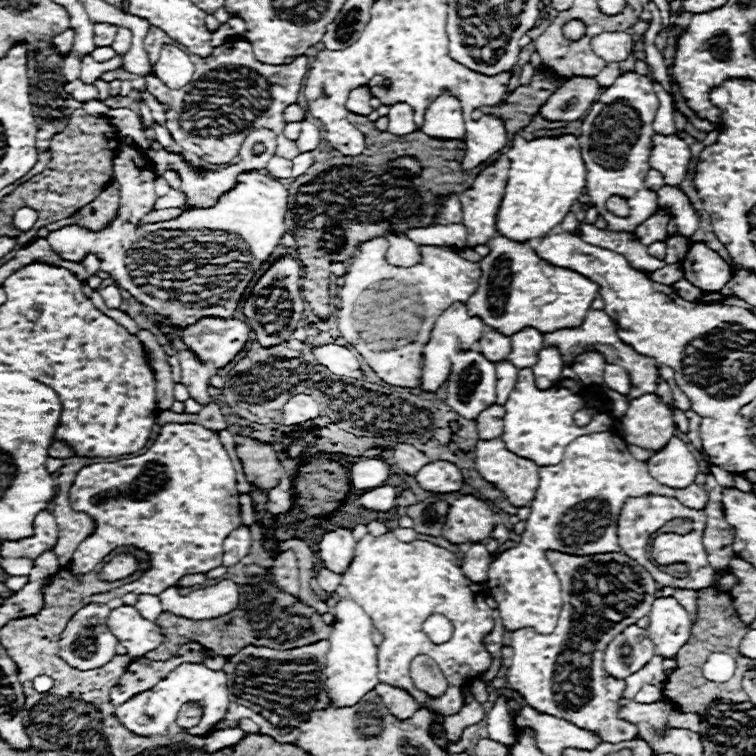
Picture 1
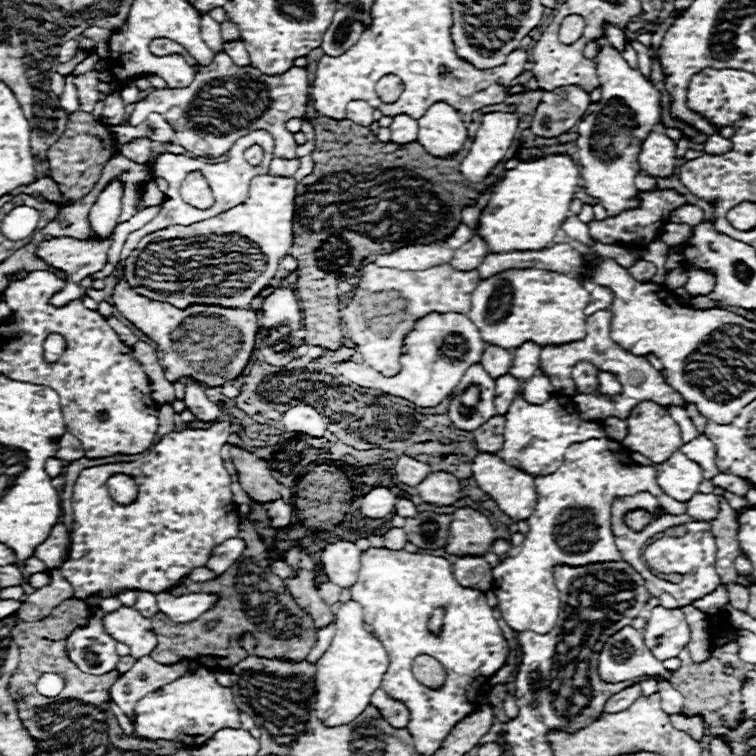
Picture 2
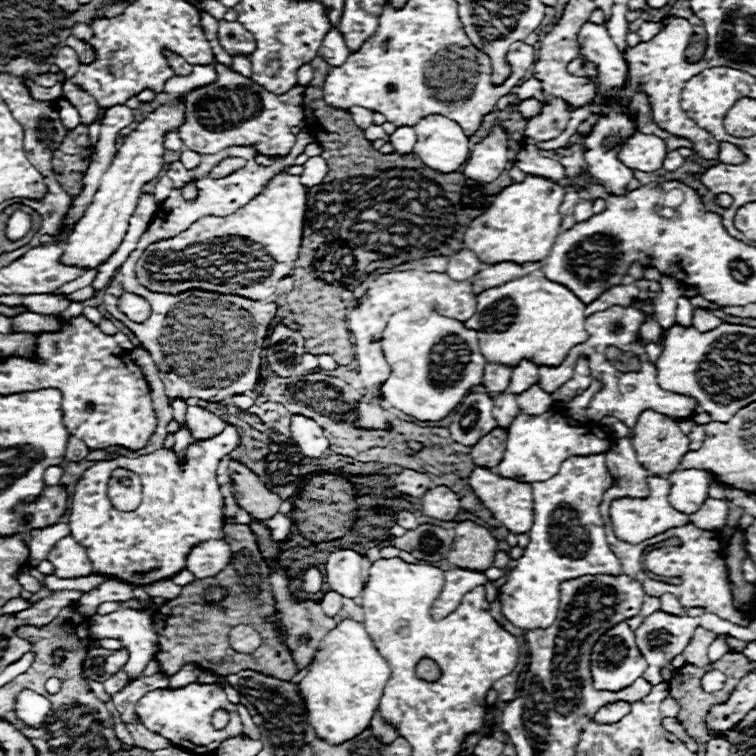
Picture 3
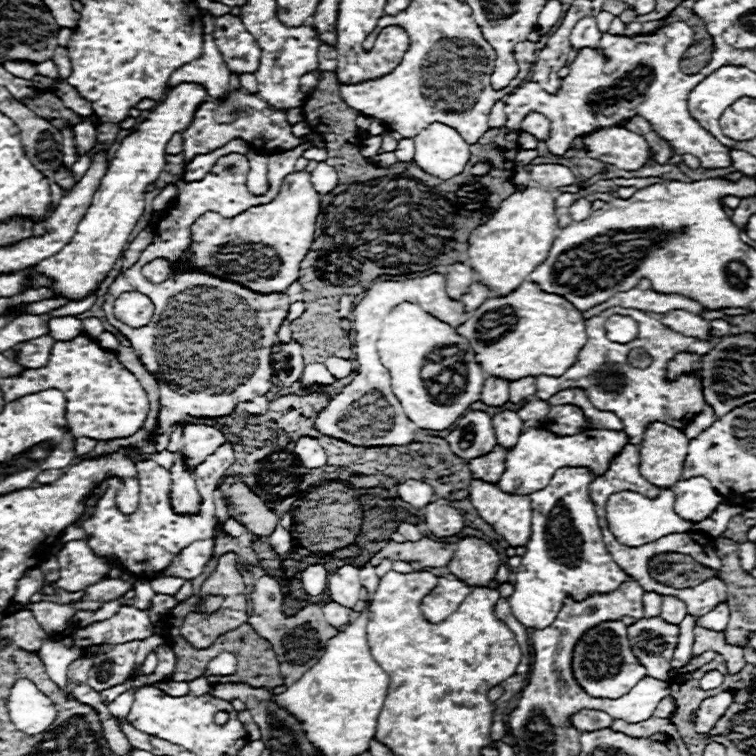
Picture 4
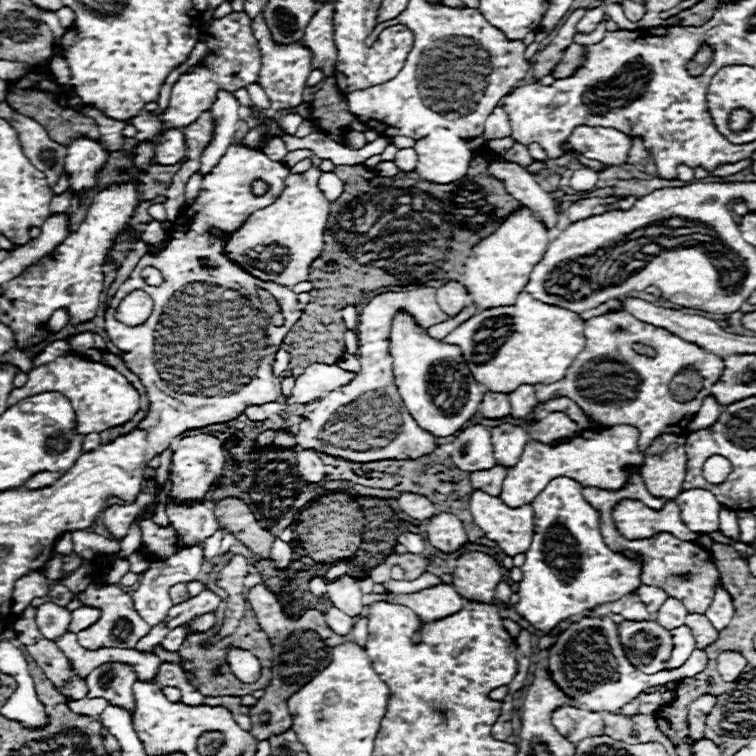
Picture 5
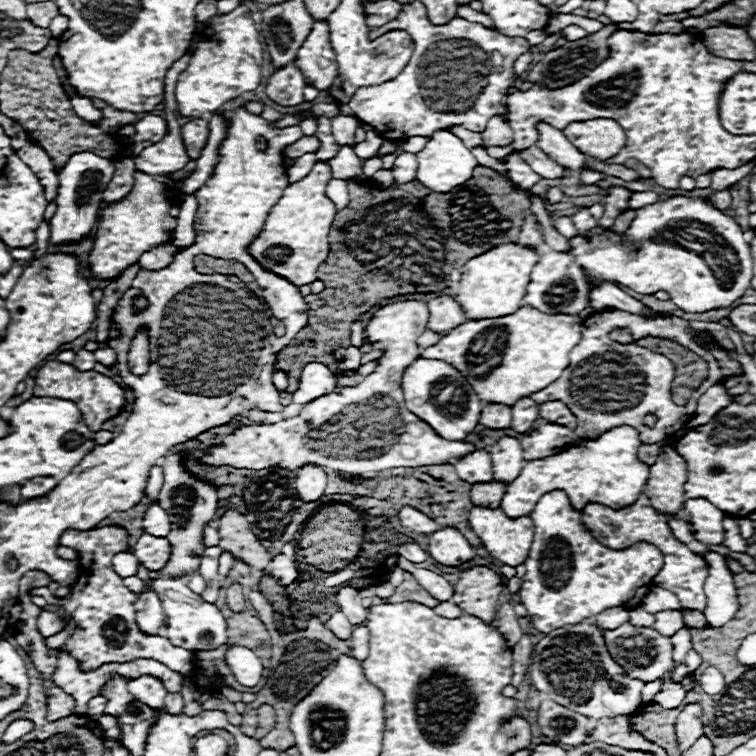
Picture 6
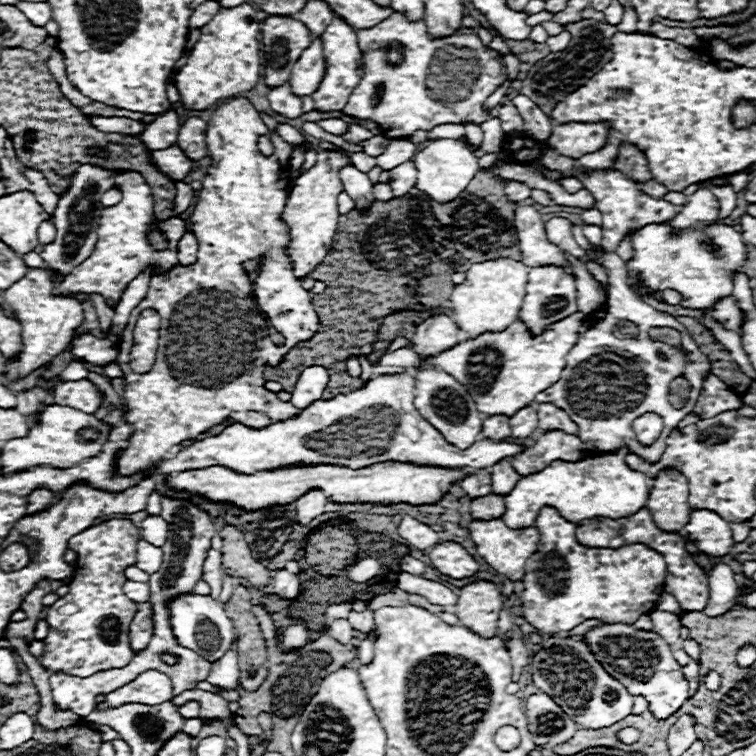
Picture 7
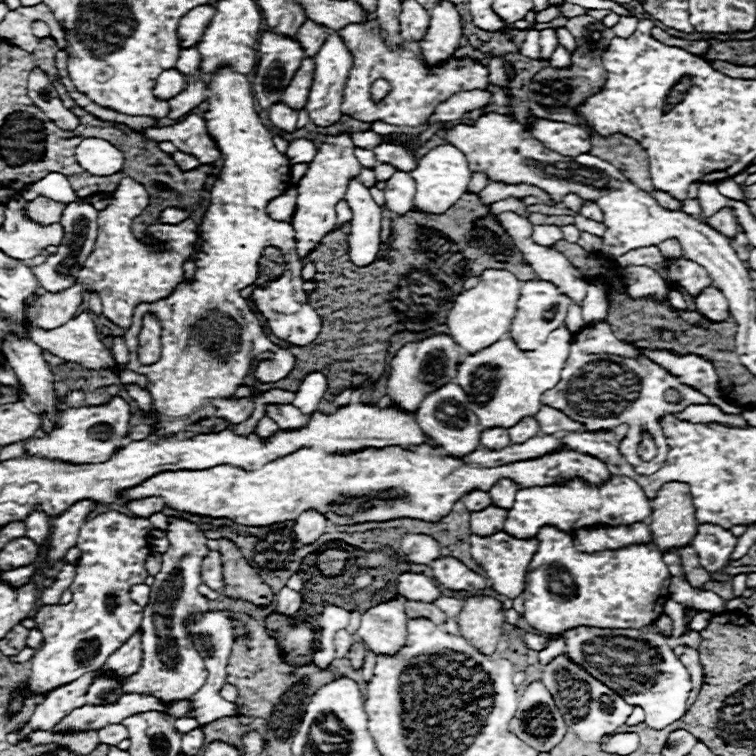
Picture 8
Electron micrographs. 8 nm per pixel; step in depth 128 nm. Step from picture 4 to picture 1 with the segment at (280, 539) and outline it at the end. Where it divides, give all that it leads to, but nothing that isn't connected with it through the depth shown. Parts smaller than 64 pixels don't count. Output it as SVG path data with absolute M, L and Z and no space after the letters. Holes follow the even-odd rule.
M274 488L268 492L268 502L266 502L266 508L270 514L278 516L278 514L284 514L292 508L292 494L290 492L282 492L280 488Z

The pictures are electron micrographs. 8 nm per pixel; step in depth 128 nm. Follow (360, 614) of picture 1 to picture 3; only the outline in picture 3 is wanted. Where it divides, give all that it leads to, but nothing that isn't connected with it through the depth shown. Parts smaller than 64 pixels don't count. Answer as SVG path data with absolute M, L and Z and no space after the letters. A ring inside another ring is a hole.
M348 618L330 630L308 674L298 684L298 692L308 710L308 722L314 726L316 736L334 746L362 734L372 722L388 678L390 668L374 648L362 622Z

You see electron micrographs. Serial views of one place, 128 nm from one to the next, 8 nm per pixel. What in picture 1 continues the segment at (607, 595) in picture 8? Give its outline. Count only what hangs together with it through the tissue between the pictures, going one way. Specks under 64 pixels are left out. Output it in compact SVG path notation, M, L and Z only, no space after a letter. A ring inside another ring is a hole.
M600 432L600 434L588 434L574 440L564 454L562 464L540 468L540 486L534 496L534 502L530 504L530 516L526 520L526 530L522 534L522 546L504 550L500 558L496 558L490 564L488 570L488 592L498 602L500 618L506 626L506 630L520 630L520 628L534 628L540 634L550 634L556 628L558 614L560 614L560 582L556 578L556 572L552 570L550 562L546 560L546 550L556 550L564 554L574 556L590 556L590 554L608 554L608 552L620 552L618 546L618 512L622 510L622 504L630 496L642 496L646 492L664 496L664 484L658 484L648 472L646 462L638 462L632 458L626 442L616 432Z

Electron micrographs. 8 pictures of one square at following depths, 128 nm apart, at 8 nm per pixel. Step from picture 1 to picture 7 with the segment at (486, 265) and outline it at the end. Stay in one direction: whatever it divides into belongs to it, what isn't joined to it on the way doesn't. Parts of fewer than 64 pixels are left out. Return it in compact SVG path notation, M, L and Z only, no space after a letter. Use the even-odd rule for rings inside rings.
M576 312L574 316L552 324L534 340L522 322L514 322L504 332L460 342L452 350L430 358L428 364L436 364L446 374L464 384L476 402L478 412L486 416L502 414L512 418L518 410L530 406L538 392L544 392L560 380L560 374L566 366L566 354L578 340L578 328L582 326L582 320L586 320L586 314ZM400 348L396 352L388 352L386 356L380 358L378 366L416 366L420 360L418 360L418 354L412 352L410 348Z

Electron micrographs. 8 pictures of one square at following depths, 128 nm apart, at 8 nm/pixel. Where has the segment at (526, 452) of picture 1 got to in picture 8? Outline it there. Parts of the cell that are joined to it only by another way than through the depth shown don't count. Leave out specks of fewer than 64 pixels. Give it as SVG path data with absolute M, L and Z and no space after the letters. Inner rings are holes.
M612 476L602 488L592 488L580 480L572 480L568 486L550 486L550 488L520 488L516 492L514 508L508 512L504 522L504 532L514 538L526 540L534 538L542 526L554 526L562 532L572 532L592 524L608 526L626 526L636 522L648 522L652 514L650 500L644 490L628 476Z

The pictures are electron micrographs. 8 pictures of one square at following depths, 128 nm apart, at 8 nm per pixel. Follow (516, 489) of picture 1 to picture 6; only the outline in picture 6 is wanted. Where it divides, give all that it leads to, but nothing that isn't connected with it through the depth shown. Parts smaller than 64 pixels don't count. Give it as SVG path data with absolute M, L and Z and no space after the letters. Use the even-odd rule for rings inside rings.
M474 506L470 510L470 528L496 560L514 568L526 560L534 540L530 516L510 520L500 508L490 510Z

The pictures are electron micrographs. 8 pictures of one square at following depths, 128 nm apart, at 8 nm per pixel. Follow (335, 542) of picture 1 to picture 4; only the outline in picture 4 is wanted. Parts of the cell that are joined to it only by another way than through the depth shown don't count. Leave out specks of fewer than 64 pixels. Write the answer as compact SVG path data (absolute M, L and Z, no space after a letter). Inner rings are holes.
M344 564L332 576L328 576L328 594L344 608L354 608L354 604L360 600L360 588L362 584L358 580L358 568L350 564Z

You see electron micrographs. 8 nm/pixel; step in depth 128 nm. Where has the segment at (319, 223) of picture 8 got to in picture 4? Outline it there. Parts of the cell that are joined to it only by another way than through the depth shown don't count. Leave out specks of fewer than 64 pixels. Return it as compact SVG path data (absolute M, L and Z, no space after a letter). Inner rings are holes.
M292 172L282 180L280 194L264 206L248 208L246 212L234 216L234 218L222 218L216 212L208 212L206 216L200 216L194 222L192 228L192 248L196 258L204 268L210 268L212 272L218 270L220 264L216 262L216 254L224 244L256 244L262 242L264 246L272 246L276 254L280 256L280 272L276 274L276 286L272 292L284 292L292 282L300 276L300 262L308 254L312 242L314 242L314 228L320 212L320 194L314 190L310 182L310 172ZM208 258L208 262L204 262ZM212 258L212 260L210 260Z

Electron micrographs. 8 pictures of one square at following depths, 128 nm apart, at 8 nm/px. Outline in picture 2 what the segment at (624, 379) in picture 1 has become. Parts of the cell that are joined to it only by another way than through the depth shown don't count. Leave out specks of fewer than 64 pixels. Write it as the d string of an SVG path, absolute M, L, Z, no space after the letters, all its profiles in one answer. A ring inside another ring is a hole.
M600 372L596 394L618 394L618 392L620 392L618 380L614 380L614 376L610 376L608 372Z

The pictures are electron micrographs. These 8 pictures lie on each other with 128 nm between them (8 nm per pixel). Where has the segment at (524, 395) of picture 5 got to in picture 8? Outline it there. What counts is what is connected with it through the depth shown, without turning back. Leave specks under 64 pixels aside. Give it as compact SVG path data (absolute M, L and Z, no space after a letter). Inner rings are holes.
M526 418L526 420L518 422L514 428L508 430L508 432L510 432L510 442L522 444L522 442L526 442L528 438L536 436L538 430L540 430L540 428L538 428L538 422L536 422L534 418Z

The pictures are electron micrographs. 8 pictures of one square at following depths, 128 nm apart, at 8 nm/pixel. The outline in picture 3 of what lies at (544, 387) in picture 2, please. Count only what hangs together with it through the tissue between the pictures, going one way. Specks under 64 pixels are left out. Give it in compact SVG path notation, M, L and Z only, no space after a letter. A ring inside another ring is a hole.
M532 386L526 392L516 394L516 404L524 414L538 416L538 414L544 414L550 410L552 400L550 400L550 394L542 392L538 386Z

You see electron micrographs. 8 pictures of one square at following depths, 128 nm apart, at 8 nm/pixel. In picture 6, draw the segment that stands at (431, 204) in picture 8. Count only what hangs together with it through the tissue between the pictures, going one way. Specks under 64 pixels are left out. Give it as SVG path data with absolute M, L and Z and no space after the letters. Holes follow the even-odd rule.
M438 130L432 134L430 142L426 144L424 150L420 150L416 154L418 158L418 172L416 172L416 180L422 182L426 188L430 188L432 192L440 192L446 194L456 186L462 186L466 180L472 178L472 170L478 166L478 160L472 156L472 152L464 146L464 142L460 138L456 138L454 134L446 132L446 130ZM530 146L526 150L520 152L522 160L526 160L530 164L530 168L540 174L542 178L560 178L566 174L566 168L562 168L560 164L556 164L554 160L550 160L546 154L540 152L538 146Z

